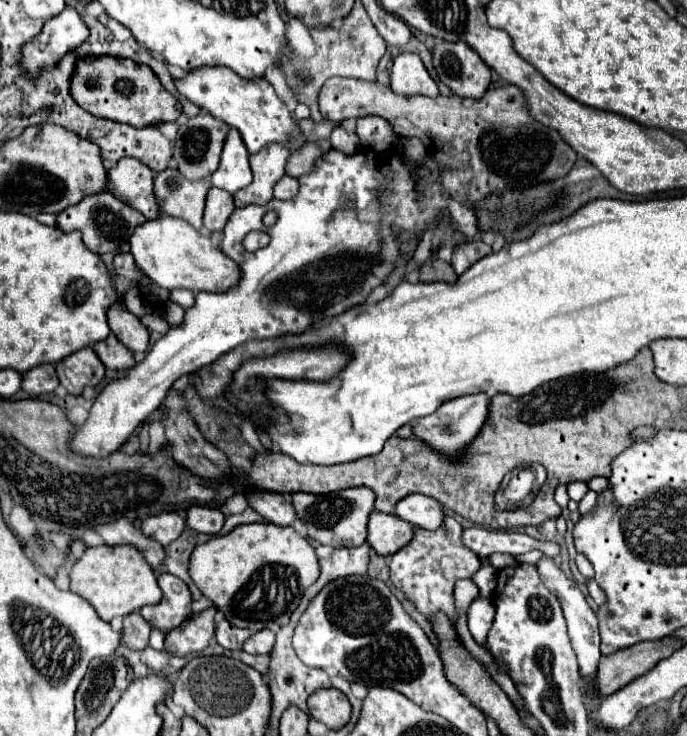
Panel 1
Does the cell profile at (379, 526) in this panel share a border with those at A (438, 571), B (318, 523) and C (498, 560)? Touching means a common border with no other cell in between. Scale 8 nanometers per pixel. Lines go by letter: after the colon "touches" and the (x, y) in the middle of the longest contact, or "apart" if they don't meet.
A: touches (405, 544)
B: touches (367, 526)
C: apart

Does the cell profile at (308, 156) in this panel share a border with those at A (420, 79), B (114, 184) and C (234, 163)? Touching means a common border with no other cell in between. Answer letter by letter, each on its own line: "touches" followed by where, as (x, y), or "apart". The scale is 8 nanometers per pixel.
A: apart
B: apart
C: apart

